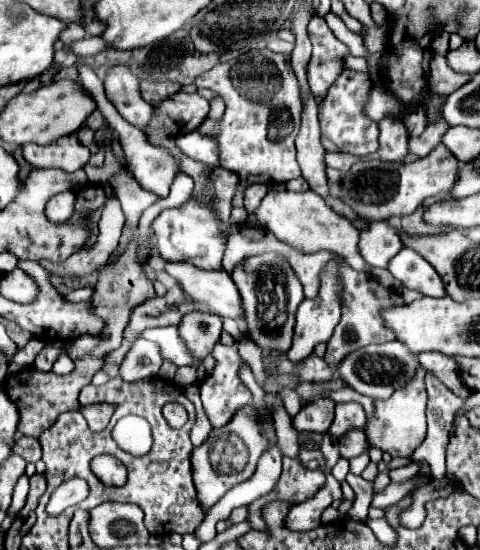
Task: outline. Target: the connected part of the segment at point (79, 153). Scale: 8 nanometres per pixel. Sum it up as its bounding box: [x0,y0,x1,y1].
[22,135,92,173]

